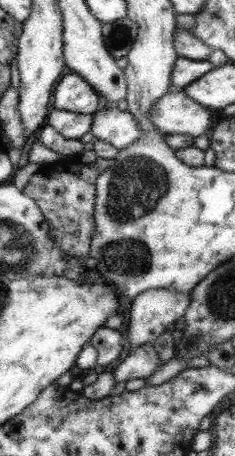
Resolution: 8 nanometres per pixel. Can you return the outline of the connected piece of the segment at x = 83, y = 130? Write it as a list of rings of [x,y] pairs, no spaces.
[[[53,108],[49,121],[61,136],[69,140],[82,140],[89,137],[93,117],[93,114],[81,114]]]

